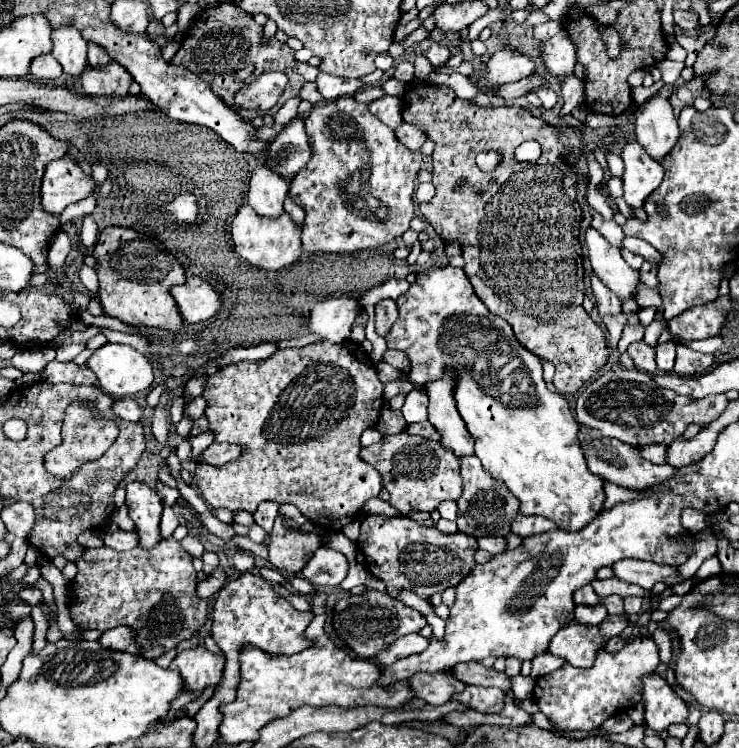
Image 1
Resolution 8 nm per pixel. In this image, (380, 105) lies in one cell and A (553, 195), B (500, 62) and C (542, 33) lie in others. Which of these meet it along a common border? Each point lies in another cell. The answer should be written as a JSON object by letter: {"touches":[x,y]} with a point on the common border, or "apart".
{"A":{"touches":[402,109]},"B":"apart","C":"apart"}

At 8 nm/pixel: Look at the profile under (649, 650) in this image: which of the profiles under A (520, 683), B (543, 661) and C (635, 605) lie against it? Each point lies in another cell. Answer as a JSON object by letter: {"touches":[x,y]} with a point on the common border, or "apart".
{"A":{"touches":[533,686]},"B":{"touches":[551,671]},"C":"apart"}

